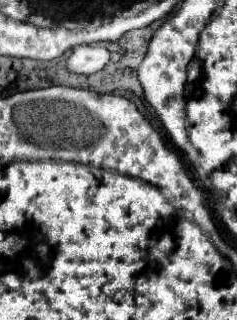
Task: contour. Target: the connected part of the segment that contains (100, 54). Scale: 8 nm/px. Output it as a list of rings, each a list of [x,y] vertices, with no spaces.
[[[77,46],[67,58],[67,70],[73,74],[95,74],[109,60],[109,50],[103,46]]]

